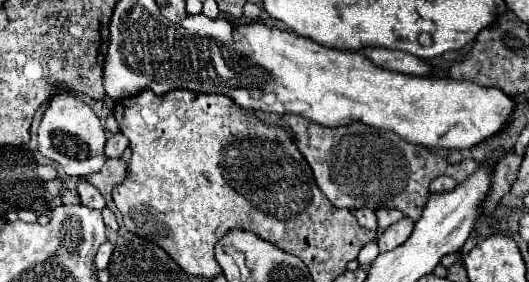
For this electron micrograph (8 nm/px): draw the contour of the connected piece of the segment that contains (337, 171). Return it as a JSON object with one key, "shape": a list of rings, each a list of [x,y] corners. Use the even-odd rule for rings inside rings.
{"shape":[[[283,115],[281,123],[295,133],[297,149],[311,165],[319,189],[335,207],[397,207],[403,215],[417,221],[427,205],[429,183],[437,175],[443,175],[437,153],[421,145],[411,145],[385,129],[375,129],[363,123],[323,127],[319,123],[309,123],[299,115]]]}

